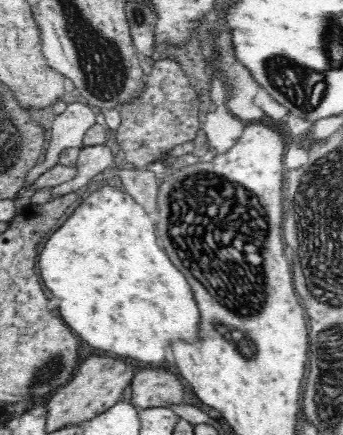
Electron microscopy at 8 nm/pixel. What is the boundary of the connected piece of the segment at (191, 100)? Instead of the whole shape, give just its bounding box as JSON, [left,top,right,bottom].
[113,59,199,168]

